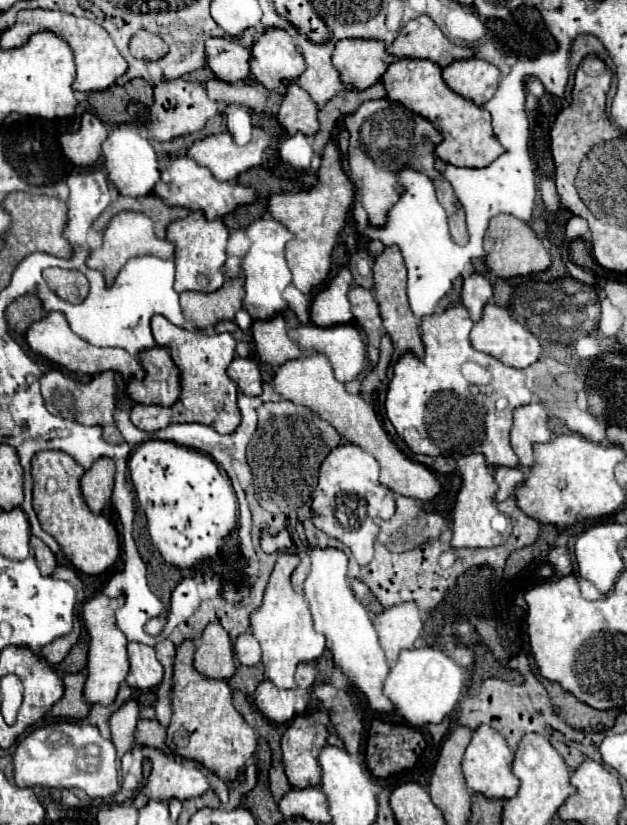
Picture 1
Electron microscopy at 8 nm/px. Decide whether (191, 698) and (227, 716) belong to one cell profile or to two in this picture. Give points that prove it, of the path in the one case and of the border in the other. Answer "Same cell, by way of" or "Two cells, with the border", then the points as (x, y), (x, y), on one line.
Same cell, by way of (220, 708)

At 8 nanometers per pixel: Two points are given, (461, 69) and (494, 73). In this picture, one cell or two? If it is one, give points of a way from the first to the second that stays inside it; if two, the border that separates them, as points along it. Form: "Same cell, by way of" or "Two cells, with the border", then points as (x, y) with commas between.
Same cell, by way of (482, 80)

